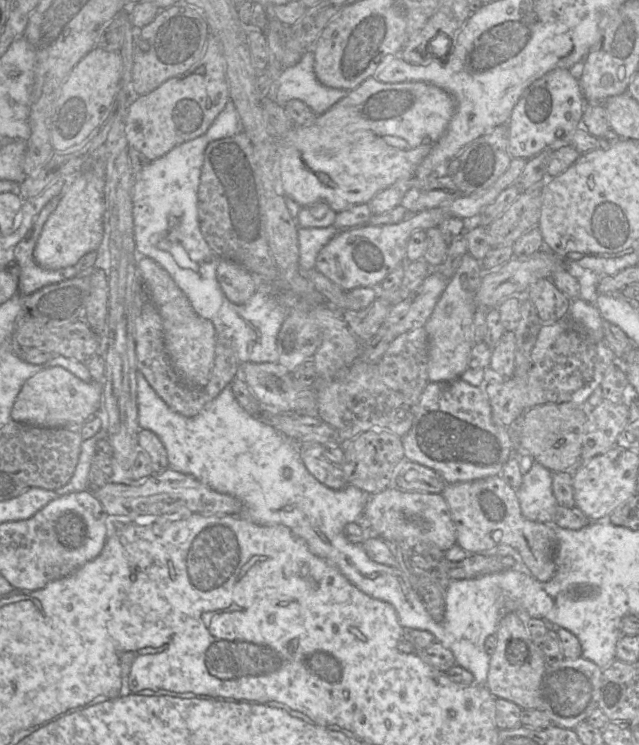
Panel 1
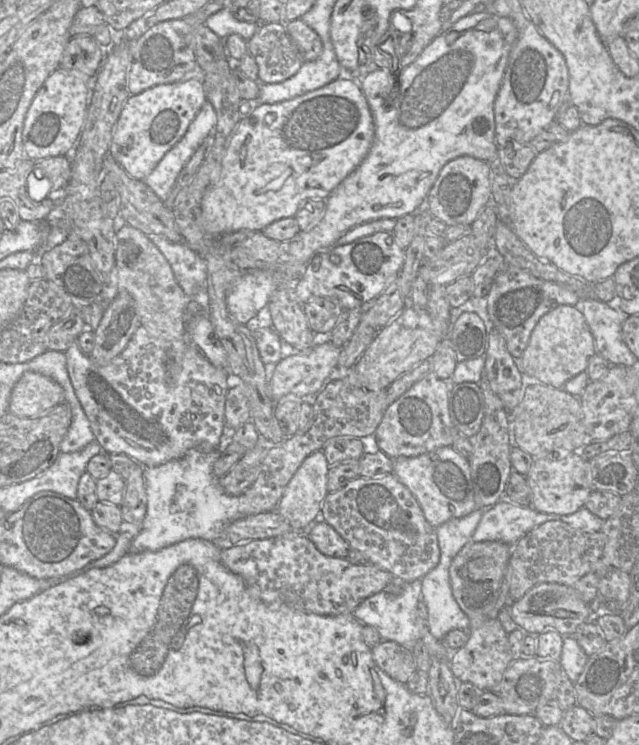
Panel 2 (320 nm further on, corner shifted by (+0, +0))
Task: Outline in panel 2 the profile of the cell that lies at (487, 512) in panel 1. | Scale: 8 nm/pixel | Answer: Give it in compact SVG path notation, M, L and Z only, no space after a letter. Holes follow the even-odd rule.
M442 446L418 456L401 456L393 460L393 474L411 491L426 520L434 528L478 509L474 499L469 461L452 446Z

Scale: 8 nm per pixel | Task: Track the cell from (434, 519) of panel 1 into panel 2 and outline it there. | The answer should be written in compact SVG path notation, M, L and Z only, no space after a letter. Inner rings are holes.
M394 474L376 478L358 477L343 488L329 492L322 502L320 519L331 525L347 541L351 550L360 551L373 564L390 572L395 581L403 584L422 579L440 560L436 528L425 518L411 491Z

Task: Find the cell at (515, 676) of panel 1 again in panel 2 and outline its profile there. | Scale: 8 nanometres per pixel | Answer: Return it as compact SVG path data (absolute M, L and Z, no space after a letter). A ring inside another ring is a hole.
M470 541L452 559L449 568L453 597L470 620L469 640L463 647L452 652L449 666L459 682L470 682L482 691L492 691L500 683L505 670L513 662L508 639L509 634L497 618L492 619L488 617L488 612L498 598L511 556L511 550L512 547L502 541Z

